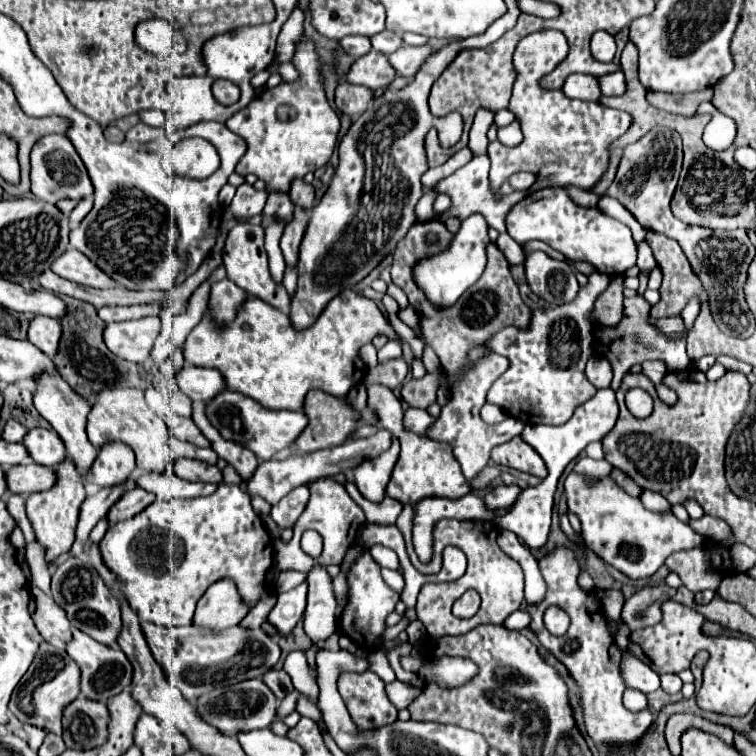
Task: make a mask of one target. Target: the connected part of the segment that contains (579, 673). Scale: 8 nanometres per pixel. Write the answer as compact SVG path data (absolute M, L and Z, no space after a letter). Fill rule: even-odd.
M555 549L551 555L543 557L539 561L541 575L547 583L547 595L543 603L535 607L527 607L531 615L531 629L537 635L539 643L549 649L555 659L559 659L573 681L579 685L579 699L583 707L583 719L587 727L587 735L595 741L599 751L605 753L631 753L635 751L635 745L639 739L647 733L647 729L653 723L653 715L649 709L631 713L625 709L621 697L623 697L623 679L619 675L619 651L615 649L615 641L611 633L605 629L605 619L603 619L603 609L601 603L595 599L595 595L583 591L577 585L577 575L581 565L575 561L573 553L569 549ZM557 605L561 607L569 617L571 625L569 631L563 637L555 637L547 631L543 623L543 613L547 607Z

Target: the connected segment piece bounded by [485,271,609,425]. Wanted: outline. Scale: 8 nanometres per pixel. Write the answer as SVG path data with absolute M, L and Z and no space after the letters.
M595 271L589 275L589 283L581 287L575 301L557 305L553 309L533 311L531 323L525 331L505 327L495 333L485 345L489 345L489 351L505 355L511 365L491 387L487 401L529 425L563 425L569 421L573 411L597 393L597 389L585 377L585 363L593 345L589 311L597 295L605 291L607 285L609 275Z

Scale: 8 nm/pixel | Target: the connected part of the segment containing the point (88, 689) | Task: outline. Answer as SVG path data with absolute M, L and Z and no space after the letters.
M73 629L73 639L67 643L67 655L81 669L81 693L91 701L107 701L109 697L121 693L131 683L131 663L125 653L111 649L107 645L95 643L89 635L79 629Z

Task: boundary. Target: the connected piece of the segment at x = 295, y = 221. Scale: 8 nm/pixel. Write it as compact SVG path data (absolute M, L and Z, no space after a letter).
M295 207L291 221L285 225L283 237L281 237L281 249L287 265L297 265L297 253L299 253L299 243L303 239L305 227L309 221L309 211L303 207Z

